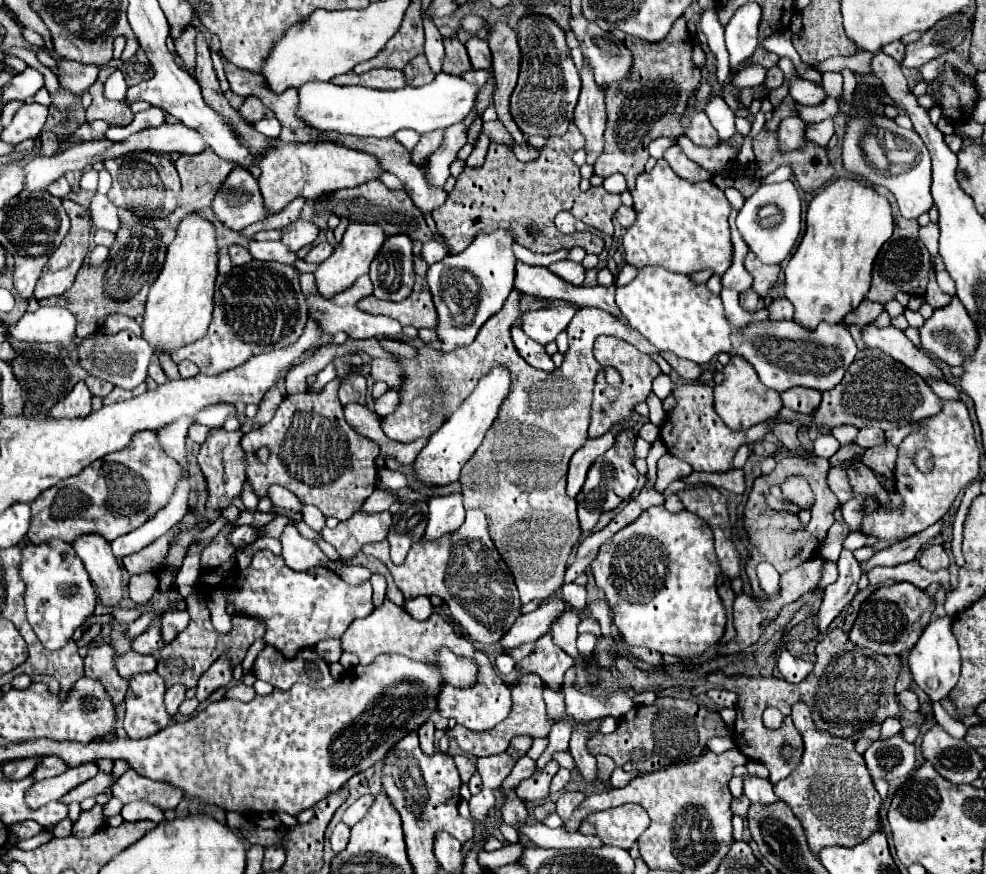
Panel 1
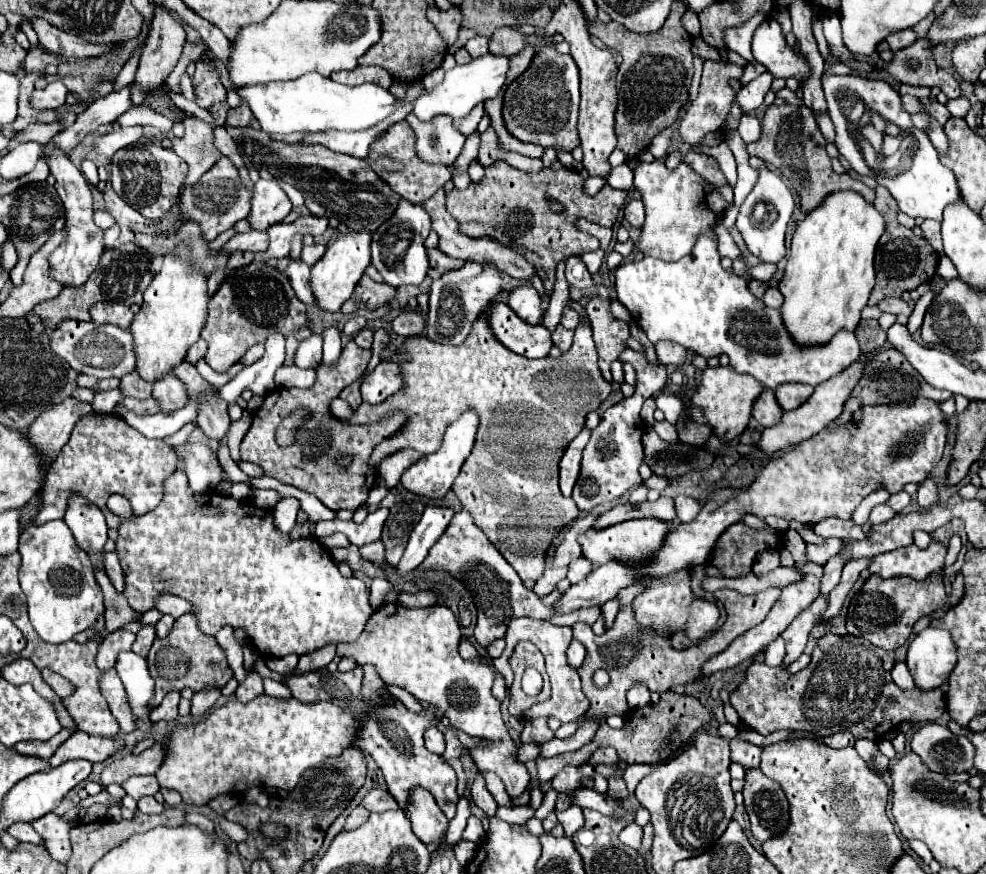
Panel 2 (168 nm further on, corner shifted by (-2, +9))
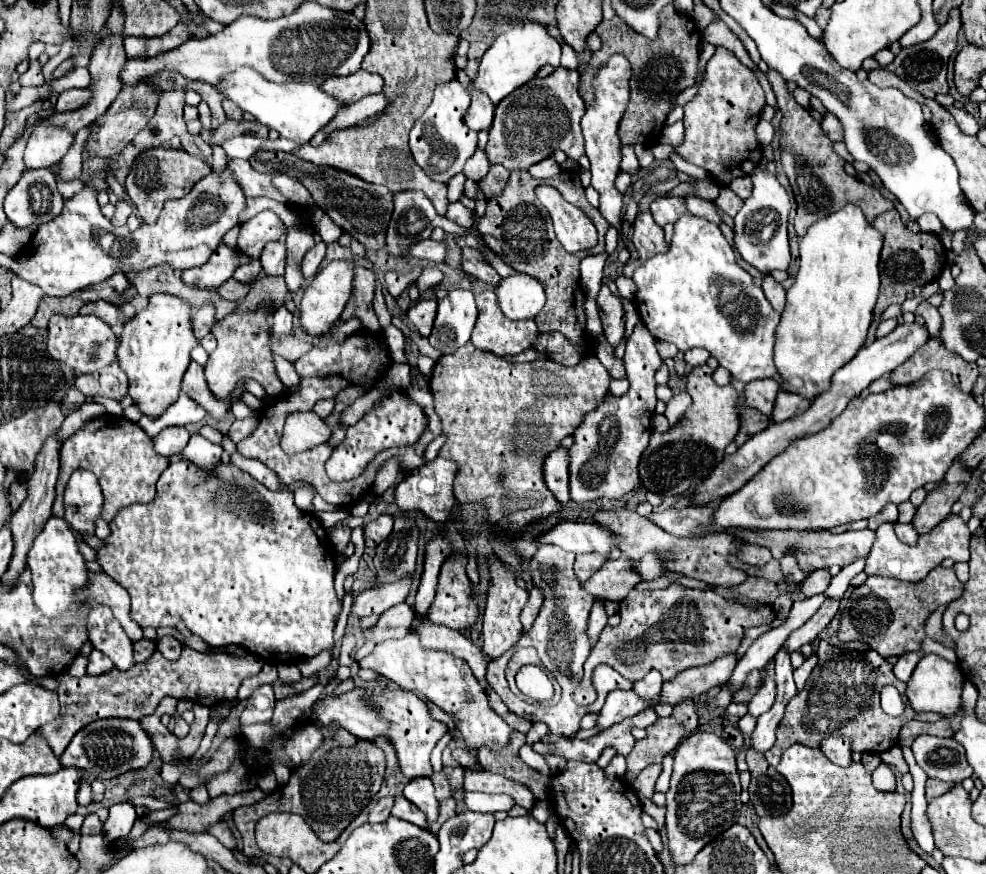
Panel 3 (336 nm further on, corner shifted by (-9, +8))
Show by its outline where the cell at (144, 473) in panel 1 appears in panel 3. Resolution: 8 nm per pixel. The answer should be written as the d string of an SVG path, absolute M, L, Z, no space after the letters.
M104 414L88 422L82 430L70 436L62 446L60 460L62 460L62 470L56 484L56 500L54 500L52 514L58 518L64 516L64 506L62 506L64 486L74 470L84 468L84 470L90 470L102 486L102 494L104 494L102 518L106 522L112 522L116 512L124 506L130 506L136 502L152 502L156 494L156 480L160 478L160 474L170 462L168 458L154 452L152 440L144 434L144 430L138 424L112 414Z

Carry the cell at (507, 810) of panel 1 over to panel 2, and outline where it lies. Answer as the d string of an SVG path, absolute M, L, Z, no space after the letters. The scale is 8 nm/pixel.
M385 603L381 605L371 619L367 621L361 637L357 637L357 641L349 641L349 643L337 643L337 653L341 657L355 657L355 661L359 665L371 663L377 667L377 673L389 683L389 685L399 685L403 689L407 689L411 695L415 695L421 703L437 709L439 713L447 715L449 723L455 725L457 729L461 729L467 735L475 735L475 737L485 737L491 739L493 745L489 747L477 747L471 749L471 757L475 759L479 771L491 771L495 775L501 777L501 781L505 783L505 789L509 793L509 797L519 797L527 787L529 787L529 773L527 767L513 761L515 755L515 741L509 737L507 727L501 719L501 703L499 699L491 693L493 681L495 681L495 669L491 665L489 657L479 657L475 661L463 659L457 651L459 647L459 637L461 637L461 625L455 619L453 611L449 607L443 605L433 605L433 607L423 607L423 609L409 609L401 603Z

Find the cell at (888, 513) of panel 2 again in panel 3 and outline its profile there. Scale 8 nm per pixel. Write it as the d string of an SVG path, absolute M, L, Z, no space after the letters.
M950 514L938 526L934 526L930 532L922 534L918 544L913 547L900 542L896 538L892 524L882 524L876 530L876 542L874 542L874 546L872 546L870 554L868 554L864 572L868 576L888 576L888 578L904 580L904 582L920 582L946 556L950 556L954 562L956 560L958 562L968 562L970 559L970 530L968 530L966 522L960 516Z

